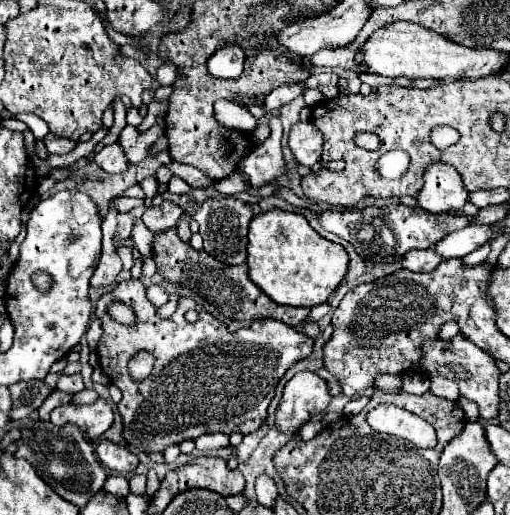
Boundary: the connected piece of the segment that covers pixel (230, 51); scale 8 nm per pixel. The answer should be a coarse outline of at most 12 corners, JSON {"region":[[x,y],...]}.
{"region":[[225,46],[209,58],[207,68],[217,78],[239,78],[243,50]]}

